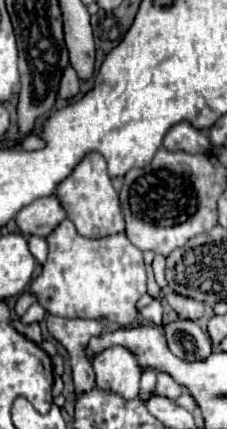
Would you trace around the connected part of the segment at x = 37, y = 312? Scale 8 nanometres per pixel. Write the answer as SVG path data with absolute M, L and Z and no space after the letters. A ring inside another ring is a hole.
M33 303L33 305L27 309L27 313L21 317L21 321L23 321L23 323L39 323L43 317L45 317L45 309L43 309L39 303Z

